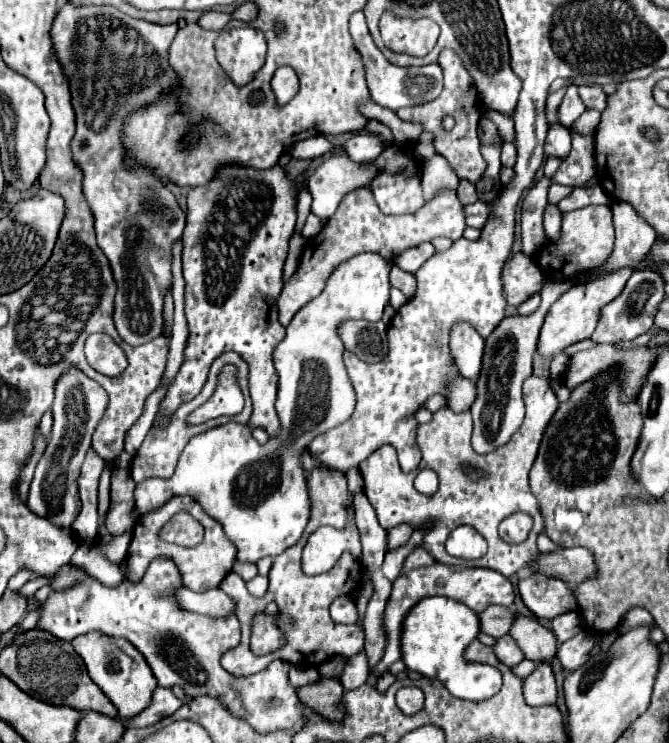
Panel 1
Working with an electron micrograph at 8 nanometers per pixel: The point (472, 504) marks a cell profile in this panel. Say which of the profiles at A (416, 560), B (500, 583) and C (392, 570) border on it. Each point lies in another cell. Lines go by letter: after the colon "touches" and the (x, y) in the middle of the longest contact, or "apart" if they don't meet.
A: touches (429, 552)
B: touches (475, 567)
C: touches (422, 535)

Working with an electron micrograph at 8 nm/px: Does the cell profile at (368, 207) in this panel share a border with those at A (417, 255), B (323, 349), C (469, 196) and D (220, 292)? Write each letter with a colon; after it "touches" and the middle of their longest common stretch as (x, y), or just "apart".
A: touches (409, 248)
B: touches (331, 274)
C: touches (458, 197)
D: touches (276, 307)

